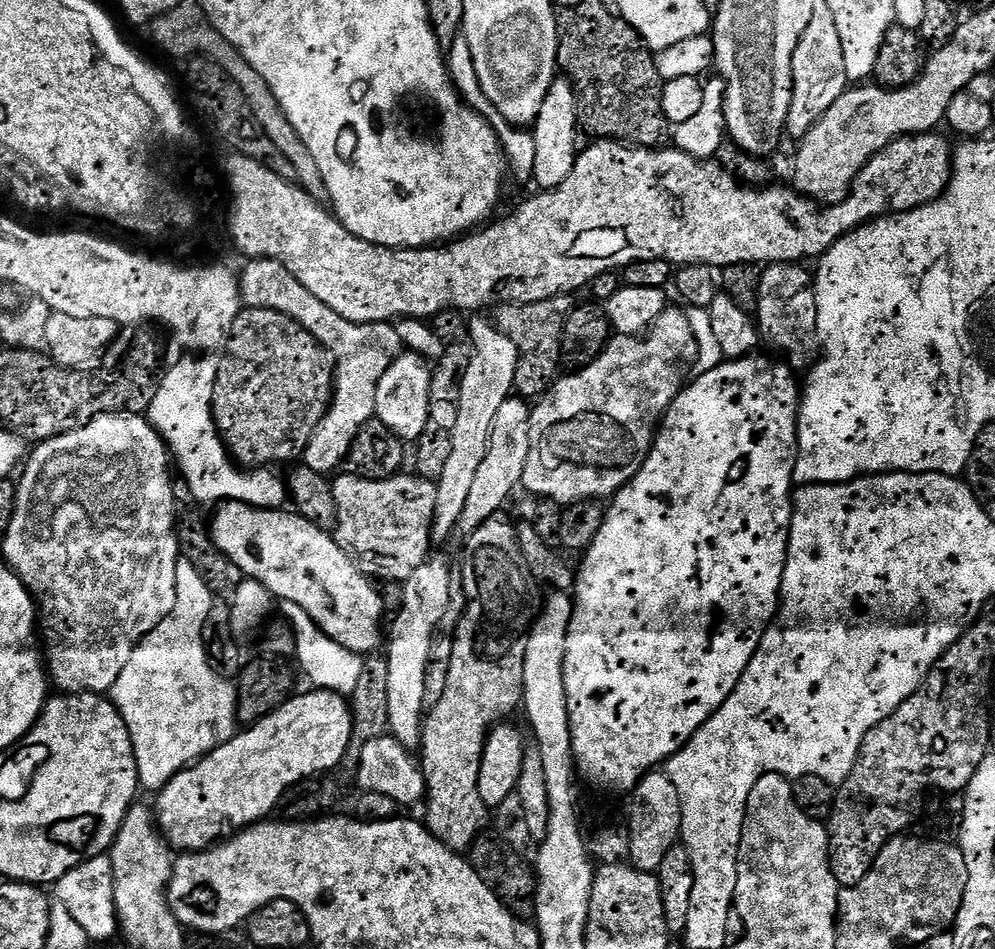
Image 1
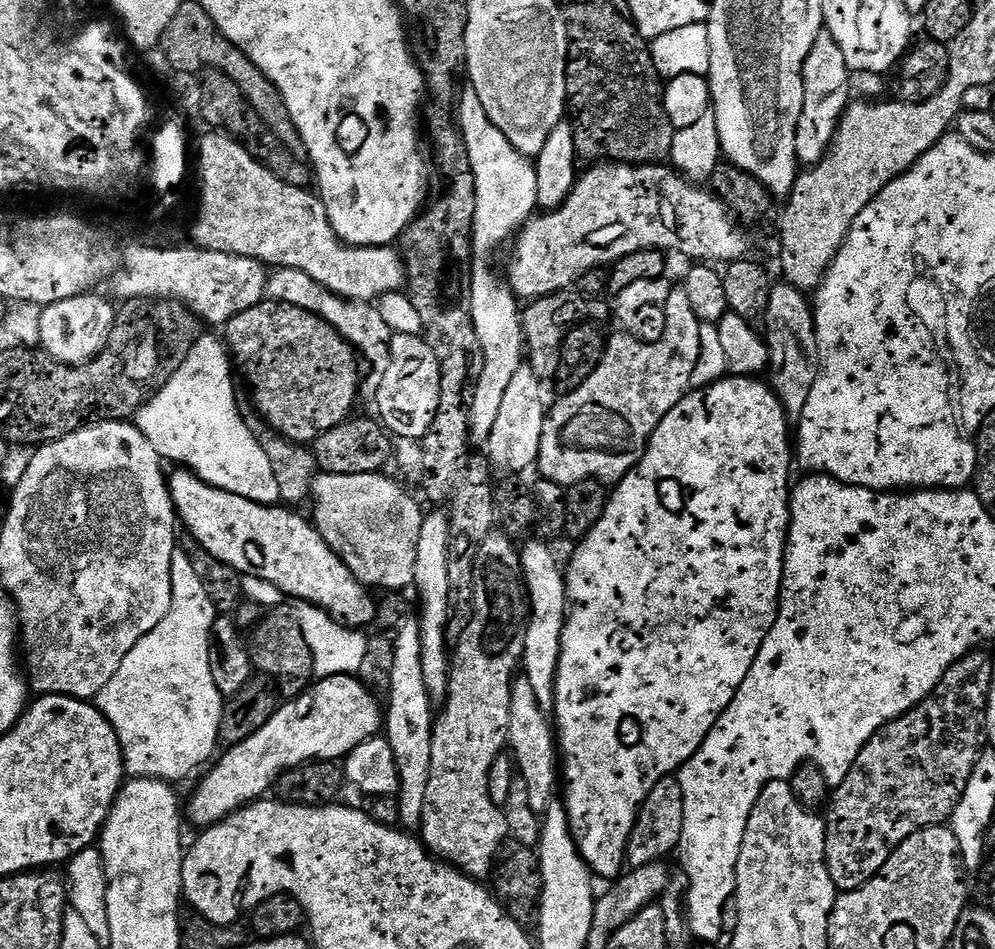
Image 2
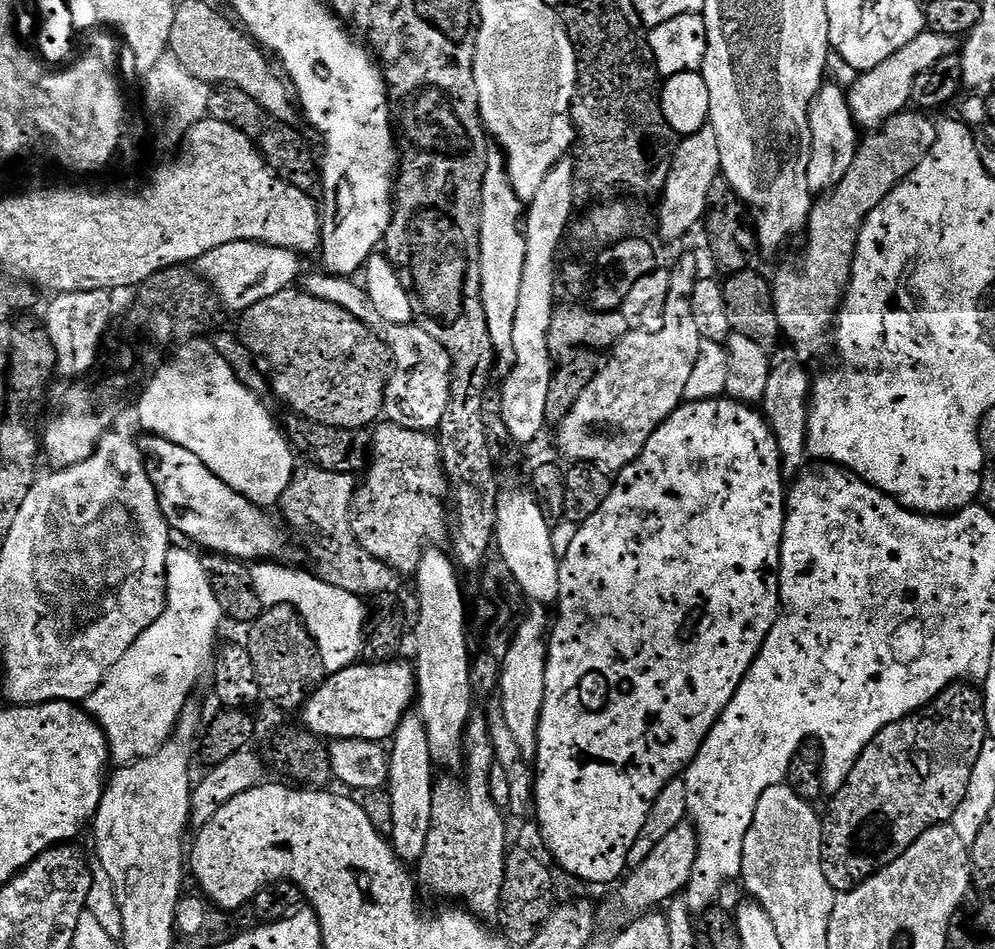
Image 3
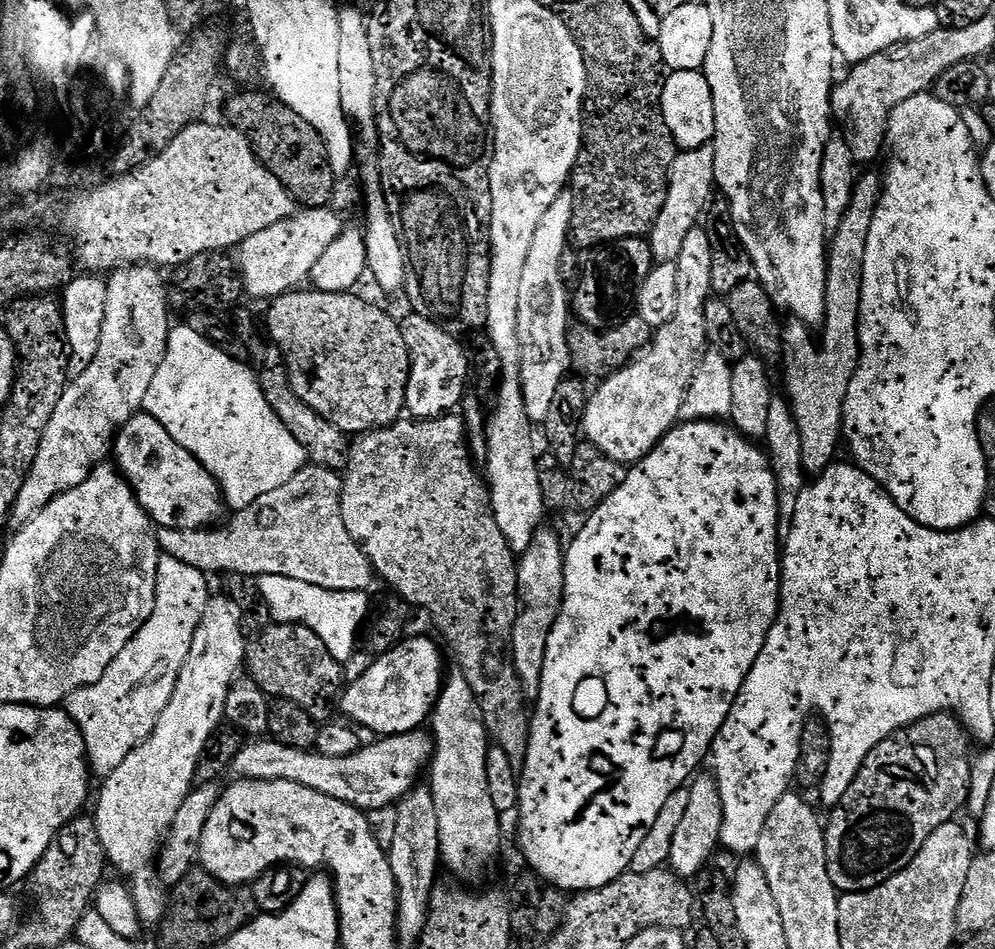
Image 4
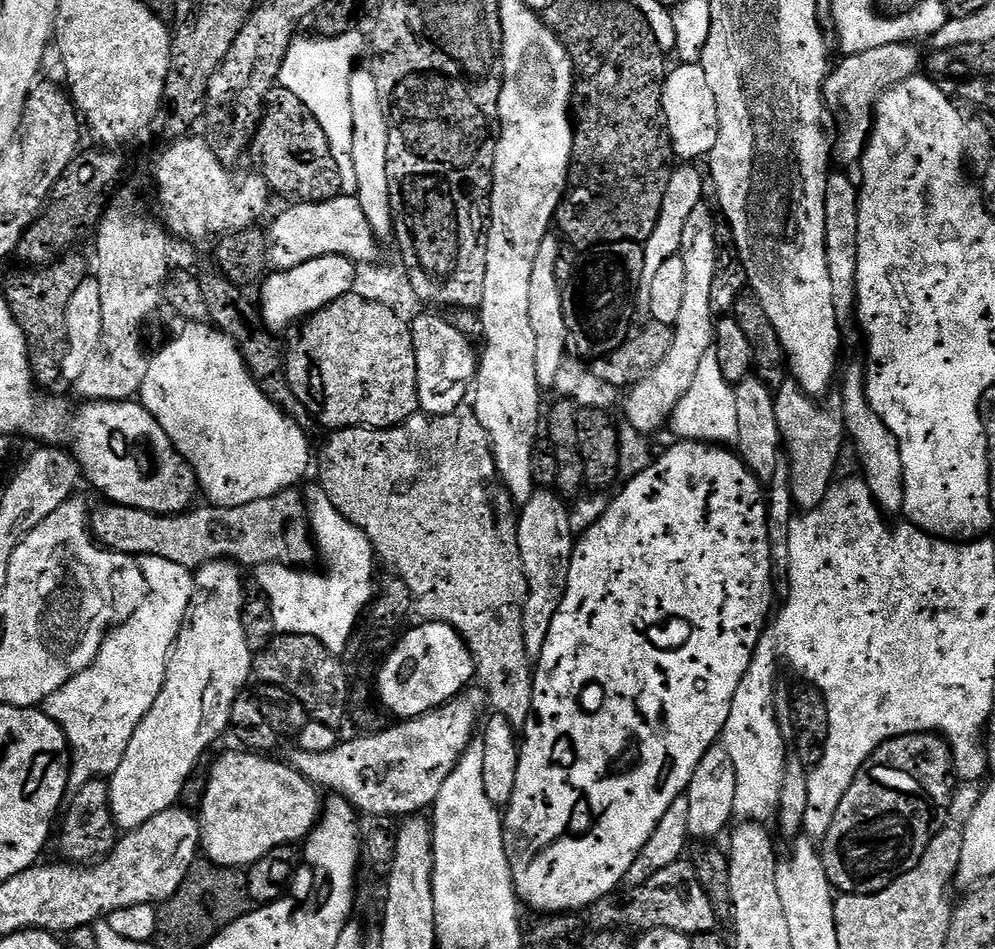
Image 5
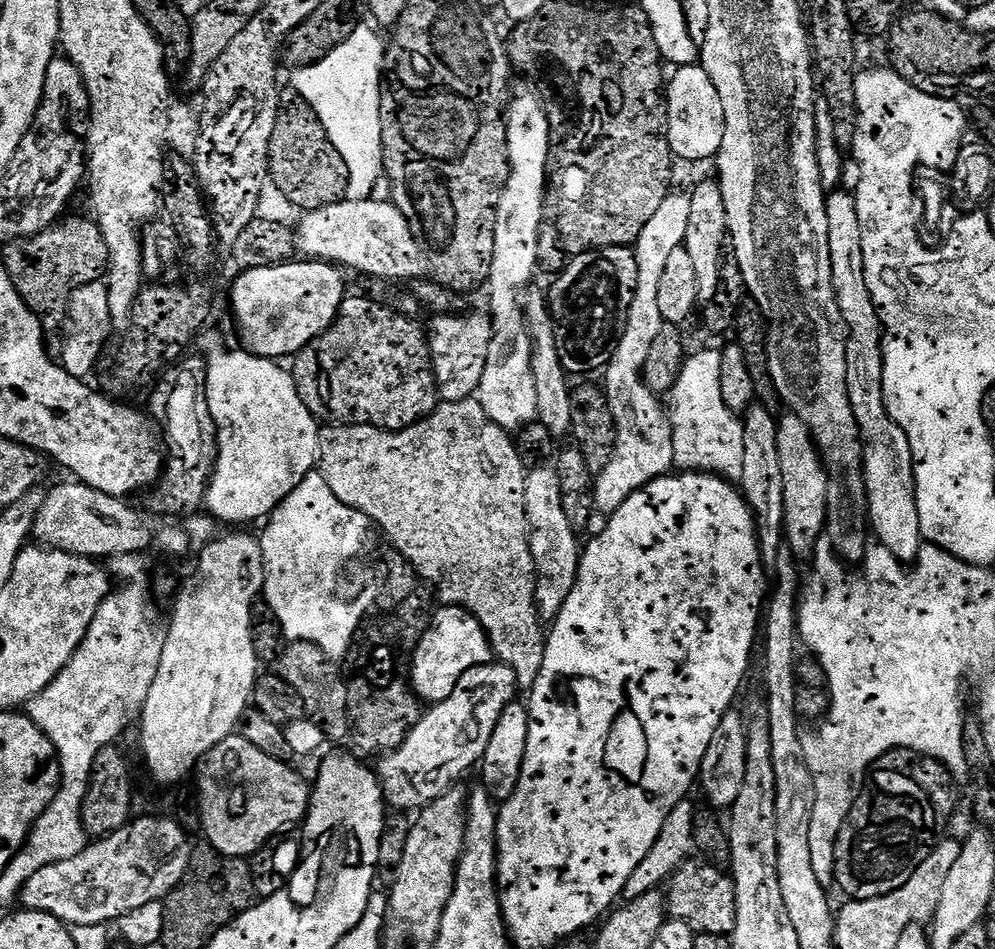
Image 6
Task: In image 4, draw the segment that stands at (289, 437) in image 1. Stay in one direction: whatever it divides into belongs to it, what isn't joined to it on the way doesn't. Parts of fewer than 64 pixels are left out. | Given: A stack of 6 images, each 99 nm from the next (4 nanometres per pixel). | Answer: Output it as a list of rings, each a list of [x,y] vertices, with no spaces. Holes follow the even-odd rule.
[[[304,291],[287,292],[267,305],[266,331],[284,353],[288,380],[296,397],[345,434],[363,434],[397,423],[405,411],[408,385],[408,347],[403,327],[378,305],[352,292]]]

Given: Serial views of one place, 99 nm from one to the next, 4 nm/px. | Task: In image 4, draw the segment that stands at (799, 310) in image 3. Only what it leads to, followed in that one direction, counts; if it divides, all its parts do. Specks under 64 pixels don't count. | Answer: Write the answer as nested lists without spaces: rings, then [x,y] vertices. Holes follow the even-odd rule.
[[[861,175],[852,192],[852,201],[836,232],[831,233],[828,250],[828,277],[826,278],[826,314],[820,344],[812,341],[809,325],[801,320],[789,319],[783,325],[784,384],[788,387],[786,399],[794,410],[794,422],[798,422],[798,434],[802,434],[802,466],[805,473],[824,472],[837,459],[836,451],[842,448],[842,427],[844,423],[844,398],[850,386],[856,367],[860,364],[860,299],[862,298],[862,274],[866,262],[866,238],[870,238],[870,222],[874,222],[874,210],[880,201],[882,180],[877,176]]]

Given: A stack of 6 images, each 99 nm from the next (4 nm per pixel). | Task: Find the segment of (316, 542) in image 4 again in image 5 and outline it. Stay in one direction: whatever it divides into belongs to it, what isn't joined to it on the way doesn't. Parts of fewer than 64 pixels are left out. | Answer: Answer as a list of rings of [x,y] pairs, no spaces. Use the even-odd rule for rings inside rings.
[[[295,487],[274,494],[270,498],[258,498],[258,502],[246,502],[246,506],[215,506],[193,507],[174,516],[159,516],[146,510],[127,508],[111,502],[101,503],[101,508],[91,513],[90,527],[92,535],[105,548],[116,552],[125,552],[127,556],[143,558],[157,556],[175,562],[178,566],[186,566],[193,570],[206,566],[215,560],[230,560],[237,566],[252,564],[287,564],[289,566],[308,566],[314,556],[312,530],[308,527],[308,506],[303,495],[296,493]]]

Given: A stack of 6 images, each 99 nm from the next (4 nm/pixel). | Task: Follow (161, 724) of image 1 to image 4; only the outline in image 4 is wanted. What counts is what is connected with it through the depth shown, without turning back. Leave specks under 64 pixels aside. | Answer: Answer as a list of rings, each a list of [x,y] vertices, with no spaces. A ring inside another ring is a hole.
[[[161,555],[158,562],[158,586],[156,587],[156,605],[148,621],[136,631],[136,637],[106,666],[106,674],[85,688],[74,690],[66,701],[69,718],[78,726],[84,739],[88,766],[100,778],[106,778],[126,762],[126,754],[130,754],[154,730],[162,710],[170,702],[170,694],[174,694],[174,686],[178,682],[178,674],[186,662],[186,654],[190,654],[190,642],[194,642],[194,630],[198,630],[198,622],[206,610],[210,599],[208,592],[209,577],[205,573],[194,570],[194,566],[186,566],[186,562],[178,562],[178,558]]]

